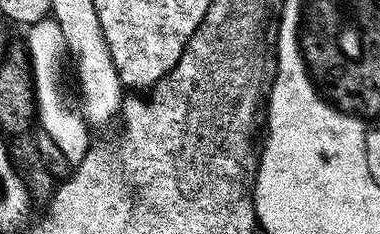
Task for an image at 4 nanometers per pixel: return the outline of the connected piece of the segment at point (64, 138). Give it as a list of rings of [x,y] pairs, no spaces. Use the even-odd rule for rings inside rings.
[[[51,17],[38,20],[27,28],[26,50],[28,58],[32,61],[32,88],[36,90],[36,114],[38,125],[46,131],[47,135],[54,141],[59,151],[65,153],[70,163],[75,162],[77,157],[87,151],[88,143],[82,138],[76,138],[73,130],[76,126],[83,124],[83,116],[68,112],[65,99],[60,96],[60,83],[56,80],[56,74],[60,71],[60,54],[65,54],[64,38],[58,21]]]

